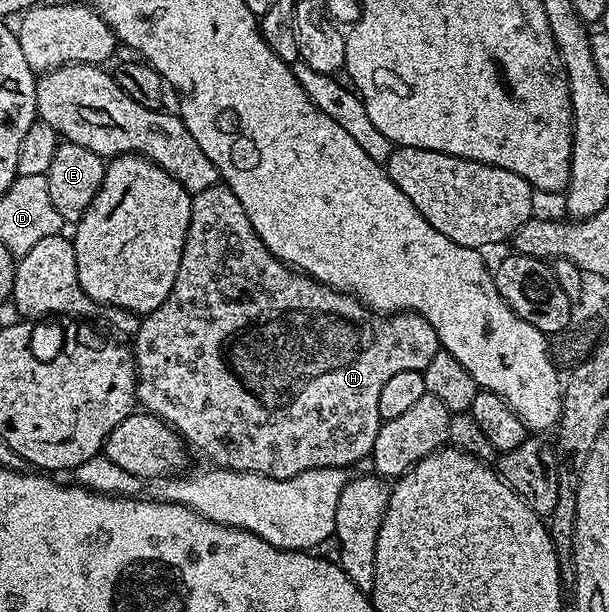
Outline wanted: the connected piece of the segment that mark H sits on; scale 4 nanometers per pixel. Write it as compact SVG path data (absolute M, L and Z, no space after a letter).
M218 184L203 188L203 192L193 195L179 276L175 276L175 284L167 300L141 318L141 327L132 339L131 349L137 362L137 401L140 409L162 418L192 453L194 450L199 457L206 458L209 461L206 463L213 468L262 474L268 478L290 478L315 468L353 468L356 462L364 458L366 461L372 455L375 436L379 436L383 421L379 412L379 392L383 392L383 384L387 384L387 380L391 380L391 376L396 376L398 372L425 371L427 364L431 364L432 358L441 349L441 341L437 338L435 328L431 328L423 316L412 312L388 316L374 312L352 294L341 294L281 263L265 247L263 240L259 240L255 228L251 228L247 212L243 212L243 204L239 204L235 192L231 192L224 184Z

